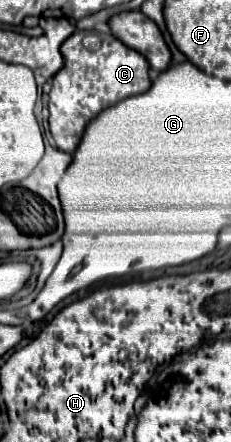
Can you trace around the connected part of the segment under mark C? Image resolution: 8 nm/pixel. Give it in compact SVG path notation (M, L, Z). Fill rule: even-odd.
M77 29L61 45L61 55L63 67L55 73L53 87L49 91L49 131L61 151L73 153L87 123L97 117L97 113L127 97L145 93L151 87L151 79L145 57L117 41L111 33Z

